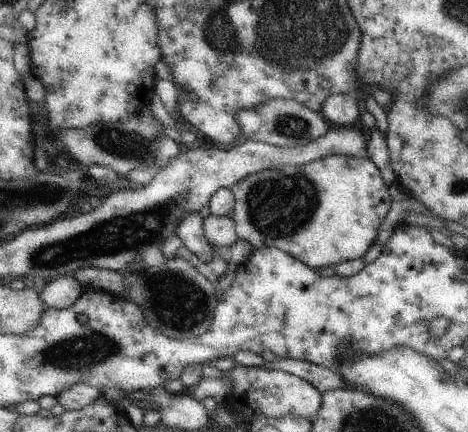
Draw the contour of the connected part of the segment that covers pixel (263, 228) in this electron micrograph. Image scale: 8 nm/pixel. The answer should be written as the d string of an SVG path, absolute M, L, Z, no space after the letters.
M333 155L302 167L288 165L248 175L232 187L235 206L231 216L236 221L237 236L254 249L278 248L314 269L324 269L363 257L372 247L378 237L378 227L394 202L388 188L370 158Z

